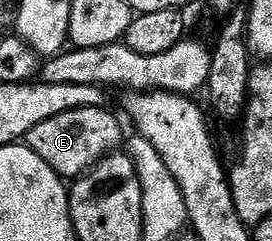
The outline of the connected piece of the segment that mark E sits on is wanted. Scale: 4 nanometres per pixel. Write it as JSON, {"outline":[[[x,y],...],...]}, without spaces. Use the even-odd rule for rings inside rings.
{"outline":[[[108,107],[80,108],[67,110],[67,114],[55,114],[55,118],[47,118],[47,122],[39,122],[35,130],[27,137],[27,146],[51,170],[55,170],[62,178],[80,178],[86,172],[97,167],[106,156],[112,156],[122,147],[121,124],[108,112]]]}

